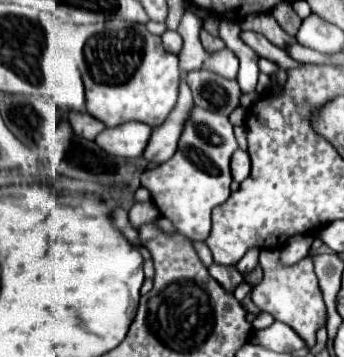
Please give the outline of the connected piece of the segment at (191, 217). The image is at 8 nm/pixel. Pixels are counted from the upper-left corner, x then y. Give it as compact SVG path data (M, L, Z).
M194 105L184 123L174 157L142 173L142 185L150 191L160 213L174 223L178 233L194 241L204 241L210 235L210 213L230 195L230 157L236 149L238 143L230 119Z

